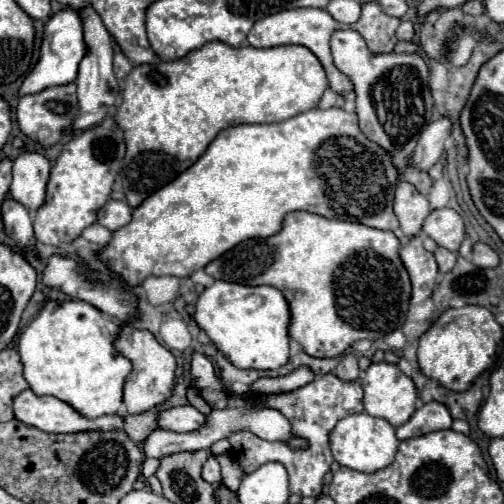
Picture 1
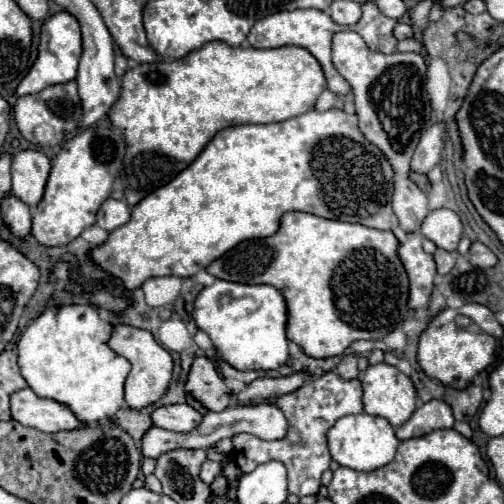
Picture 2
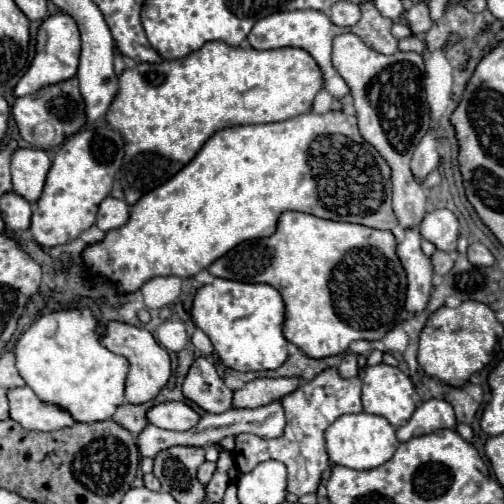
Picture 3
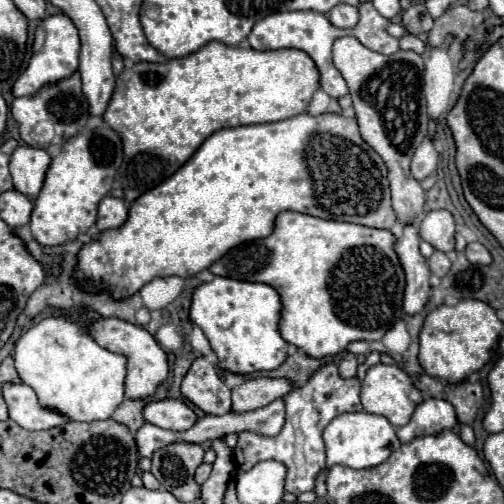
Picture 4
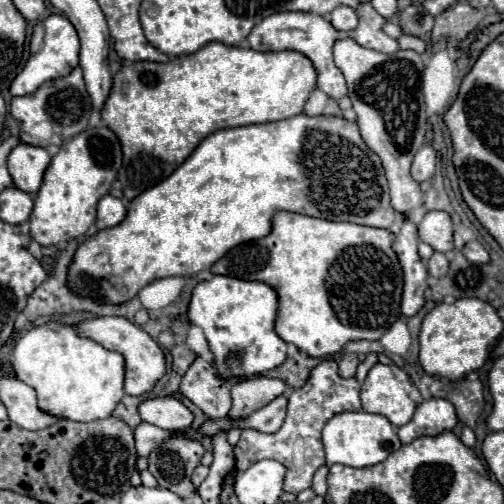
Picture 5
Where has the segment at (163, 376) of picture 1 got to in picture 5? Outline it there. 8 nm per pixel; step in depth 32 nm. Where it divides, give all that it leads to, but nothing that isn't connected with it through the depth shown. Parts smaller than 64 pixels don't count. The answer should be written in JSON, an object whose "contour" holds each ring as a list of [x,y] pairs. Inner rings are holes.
{"contour":[[[95,317],[92,320],[78,322],[76,330],[80,336],[92,338],[106,350],[120,352],[126,358],[126,394],[130,394],[130,396],[142,396],[142,394],[150,392],[156,386],[156,382],[166,374],[166,356],[164,356],[162,348],[142,328],[134,326],[124,317]]]}

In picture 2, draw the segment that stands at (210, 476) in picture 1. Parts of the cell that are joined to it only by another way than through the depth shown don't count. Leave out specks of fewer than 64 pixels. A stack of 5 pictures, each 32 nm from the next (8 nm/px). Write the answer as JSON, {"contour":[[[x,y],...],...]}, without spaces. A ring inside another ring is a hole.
{"contour":[[[206,460],[206,462],[202,464],[202,468],[200,468],[200,478],[202,478],[202,482],[206,482],[206,484],[214,482],[214,478],[216,478],[218,474],[220,474],[220,464],[218,464],[218,462]]]}

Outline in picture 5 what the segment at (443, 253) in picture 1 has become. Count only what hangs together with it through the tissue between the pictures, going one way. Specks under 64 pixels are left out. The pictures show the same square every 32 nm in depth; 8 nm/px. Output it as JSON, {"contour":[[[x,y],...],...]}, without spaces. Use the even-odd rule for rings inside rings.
{"contour":[[[434,252],[432,258],[428,260],[428,272],[430,276],[436,276],[436,278],[442,278],[448,272],[448,266],[450,266],[450,260],[442,252]]]}

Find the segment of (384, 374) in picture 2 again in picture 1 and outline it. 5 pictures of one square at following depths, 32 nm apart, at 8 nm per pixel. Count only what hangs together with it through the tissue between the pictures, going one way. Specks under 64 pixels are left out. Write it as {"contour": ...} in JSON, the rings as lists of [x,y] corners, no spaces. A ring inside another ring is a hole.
{"contour":[[[388,362],[370,364],[370,368],[362,374],[360,384],[364,388],[364,410],[370,416],[388,420],[394,428],[402,426],[416,410],[416,400],[418,400],[416,386],[404,372],[400,372],[400,368],[396,364],[388,364]]]}

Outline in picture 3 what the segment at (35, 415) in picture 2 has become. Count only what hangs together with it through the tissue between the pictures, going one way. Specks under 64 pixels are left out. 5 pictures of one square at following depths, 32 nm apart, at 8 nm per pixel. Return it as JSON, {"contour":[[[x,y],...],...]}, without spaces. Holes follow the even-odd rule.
{"contour":[[[28,386],[10,390],[8,400],[10,400],[10,418],[28,430],[52,432],[76,424],[68,410],[62,410],[56,404],[40,400]]]}

